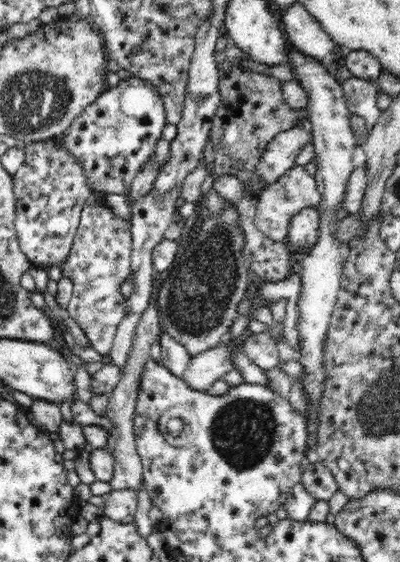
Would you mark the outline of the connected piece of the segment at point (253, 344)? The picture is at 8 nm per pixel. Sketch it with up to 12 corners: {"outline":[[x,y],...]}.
{"outline":[[246,333],[245,356],[264,372],[280,366],[275,335]]}

